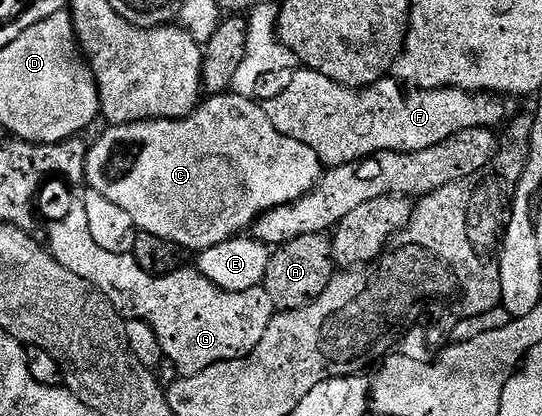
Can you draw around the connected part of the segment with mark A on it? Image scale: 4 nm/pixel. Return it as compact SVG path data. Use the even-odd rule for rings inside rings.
M326 233L303 234L291 242L280 245L270 255L263 287L271 298L274 309L302 308L311 303L332 282L335 275L335 257L332 239Z

